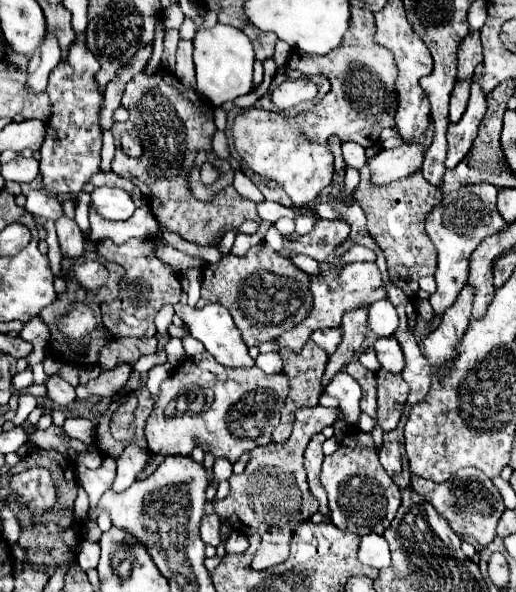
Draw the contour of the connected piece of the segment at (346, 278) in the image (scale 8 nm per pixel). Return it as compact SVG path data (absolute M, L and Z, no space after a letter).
M350 263L350 265L344 265L340 271L334 271L328 265L320 265L320 267L322 267L322 277L312 277L314 307L312 307L310 315L306 317L304 323L300 323L298 327L286 331L278 339L280 345L286 347L286 349L300 351L304 347L304 343L308 341L308 337L310 337L312 331L326 329L326 327L340 327L342 315L346 311L370 307L374 301L386 297L382 275L380 275L380 269L378 269L376 263Z

